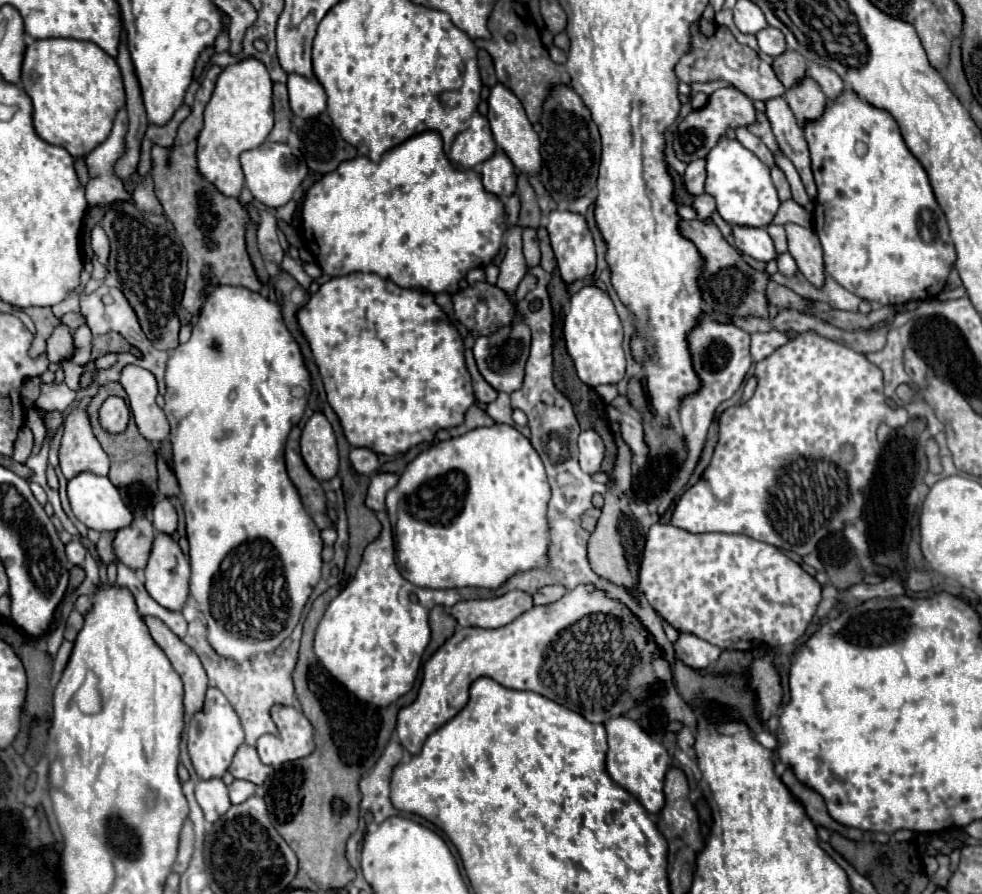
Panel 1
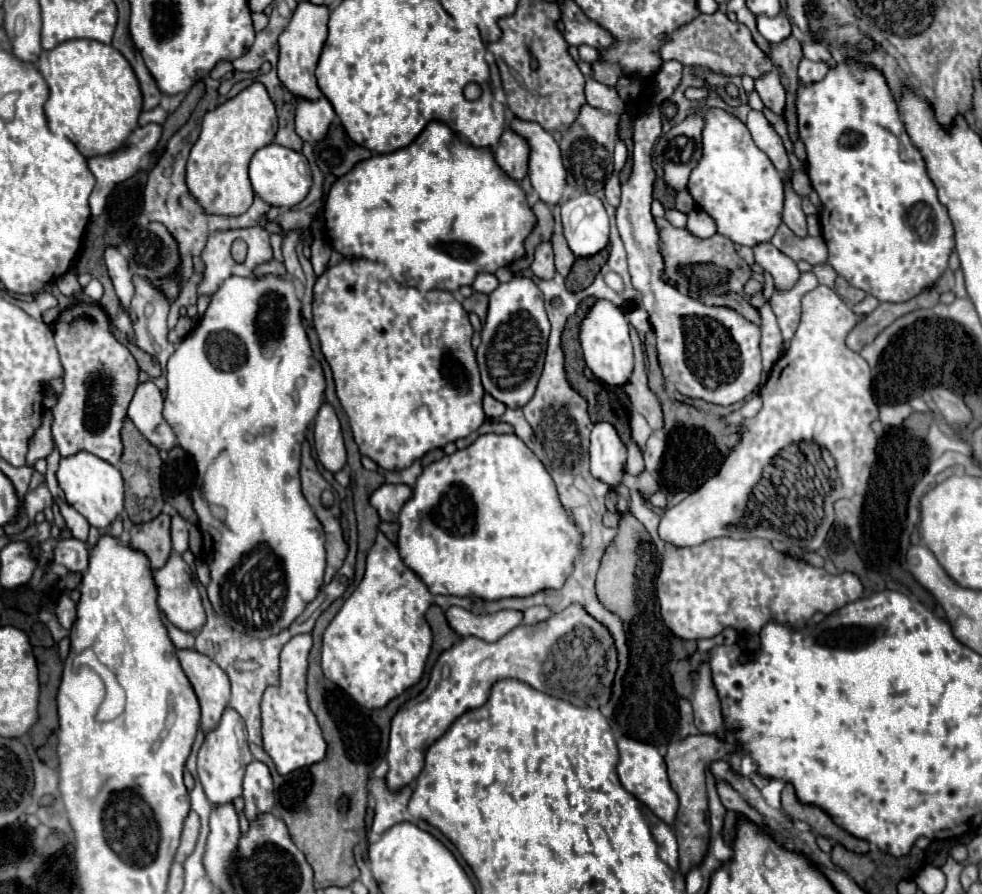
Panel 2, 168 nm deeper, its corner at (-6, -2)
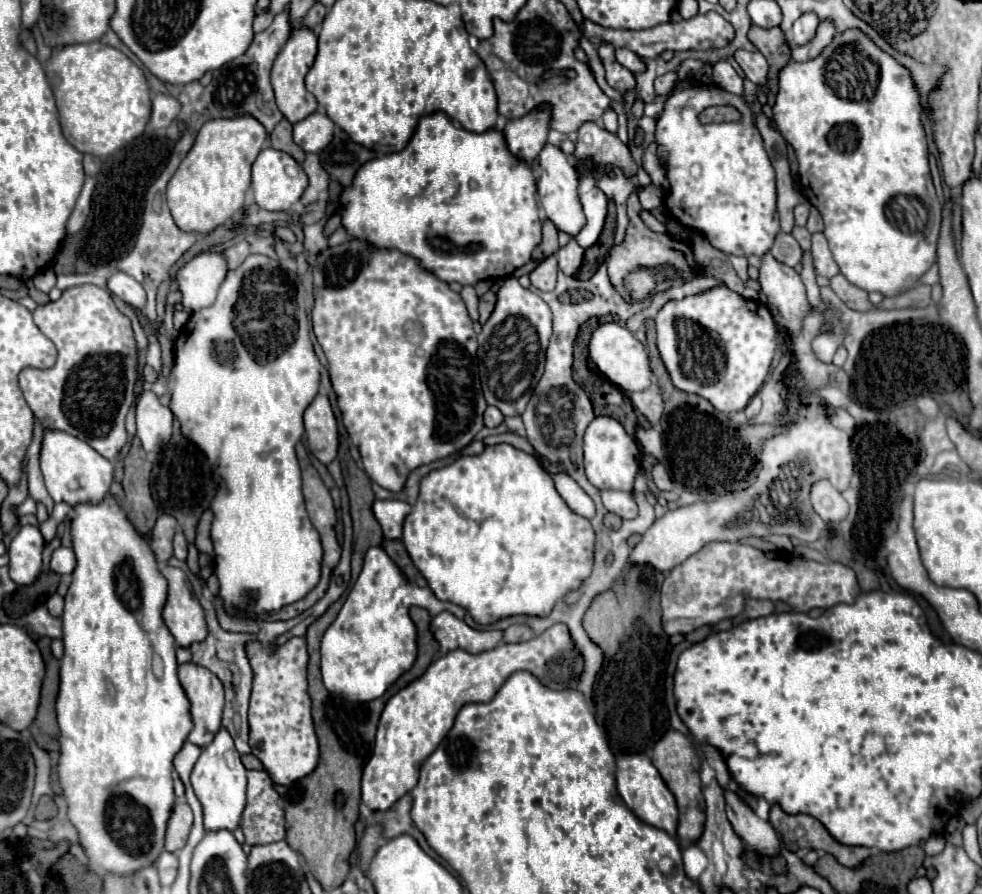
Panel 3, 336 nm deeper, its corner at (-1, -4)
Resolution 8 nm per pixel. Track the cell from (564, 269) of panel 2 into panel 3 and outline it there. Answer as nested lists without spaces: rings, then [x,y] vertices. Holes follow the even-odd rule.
[[[572,238],[566,246],[562,246],[558,252],[558,268],[566,274],[566,276],[574,276],[582,264],[582,256],[584,256],[584,250],[580,250],[580,246],[576,244],[576,240]]]

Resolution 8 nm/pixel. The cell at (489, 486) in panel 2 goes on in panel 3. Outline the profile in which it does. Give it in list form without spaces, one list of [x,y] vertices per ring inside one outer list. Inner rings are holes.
[[[498,444],[498,446],[486,446],[486,450],[482,454],[476,456],[462,456],[456,462],[432,470],[428,476],[424,476],[420,480],[420,494],[418,500],[414,504],[414,510],[406,516],[404,520],[404,532],[402,532],[402,542],[414,562],[414,566],[420,570],[420,574],[426,578],[428,586],[432,588],[432,592],[440,598],[440,600],[448,600],[454,602],[462,608],[466,608],[472,618],[478,624],[490,624],[496,622],[504,616],[514,616],[514,614],[536,614],[536,616],[548,616],[550,610],[554,608],[554,604],[568,592],[580,586],[580,582],[584,578],[588,578],[588,574],[592,572],[592,550],[594,550],[594,530],[590,526],[588,518],[582,518],[578,514],[574,514],[566,502],[560,498],[560,494],[554,488],[554,482],[550,478],[548,472],[544,472],[540,468],[540,464],[536,462],[536,458],[532,454],[526,454],[522,450],[516,450],[510,444]]]

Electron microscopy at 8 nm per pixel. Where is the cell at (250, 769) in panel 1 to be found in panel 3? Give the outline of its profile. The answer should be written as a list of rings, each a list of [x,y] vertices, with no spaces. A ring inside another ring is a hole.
[[[248,770],[248,792],[246,792],[246,808],[242,814],[242,830],[248,846],[268,844],[284,840],[284,810],[278,806],[278,792],[272,788],[272,780],[264,770]]]

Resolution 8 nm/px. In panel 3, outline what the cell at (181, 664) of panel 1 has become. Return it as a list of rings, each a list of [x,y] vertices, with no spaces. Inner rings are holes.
[[[194,662],[180,664],[178,678],[192,704],[190,714],[194,728],[188,734],[188,740],[196,746],[206,746],[212,742],[222,722],[224,686],[216,674]]]

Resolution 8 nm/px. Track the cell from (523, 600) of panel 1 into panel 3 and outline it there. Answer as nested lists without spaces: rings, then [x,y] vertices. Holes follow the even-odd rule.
[[[440,612],[432,624],[430,630],[434,638],[438,640],[442,650],[456,650],[462,648],[466,652],[478,654],[484,650],[492,650],[502,640],[502,630],[476,630],[470,628],[464,620],[456,618],[450,612]]]

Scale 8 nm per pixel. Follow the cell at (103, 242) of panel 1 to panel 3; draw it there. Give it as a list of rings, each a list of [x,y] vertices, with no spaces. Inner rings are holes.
[[[114,272],[108,278],[106,288],[114,296],[124,300],[126,304],[132,304],[134,308],[144,308],[144,304],[146,304],[146,292],[144,292],[144,288],[132,276],[128,276],[124,272]]]

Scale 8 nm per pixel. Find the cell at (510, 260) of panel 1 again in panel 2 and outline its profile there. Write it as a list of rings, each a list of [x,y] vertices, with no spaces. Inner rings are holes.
[[[515,276],[511,282],[499,284],[489,294],[489,314],[483,324],[481,344],[477,348],[477,362],[485,392],[503,402],[507,408],[525,406],[533,398],[543,372],[549,332],[551,324],[541,290],[529,278]]]

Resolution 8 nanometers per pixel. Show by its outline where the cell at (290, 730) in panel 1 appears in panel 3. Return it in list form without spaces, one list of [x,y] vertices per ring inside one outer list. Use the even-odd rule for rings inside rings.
[[[290,638],[272,654],[262,644],[250,642],[246,652],[254,670],[254,688],[248,712],[252,754],[260,758],[276,784],[292,784],[310,774],[318,764],[318,740],[314,734],[310,698],[306,692],[306,640]]]

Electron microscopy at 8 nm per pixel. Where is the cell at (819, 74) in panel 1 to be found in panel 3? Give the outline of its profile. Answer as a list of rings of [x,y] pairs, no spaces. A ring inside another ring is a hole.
[[[804,14],[804,16],[800,16],[794,22],[792,32],[788,34],[788,38],[792,38],[792,46],[804,46],[804,44],[808,44],[816,36],[818,24],[820,24],[820,20],[818,20],[816,14]]]

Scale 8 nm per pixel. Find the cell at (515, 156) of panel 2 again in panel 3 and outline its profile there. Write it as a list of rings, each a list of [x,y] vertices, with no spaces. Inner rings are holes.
[[[538,110],[536,114],[528,114],[518,120],[510,120],[506,128],[502,130],[504,140],[508,144],[508,150],[512,156],[524,160],[524,162],[534,162],[542,146],[546,144],[546,134],[548,134],[548,112]]]

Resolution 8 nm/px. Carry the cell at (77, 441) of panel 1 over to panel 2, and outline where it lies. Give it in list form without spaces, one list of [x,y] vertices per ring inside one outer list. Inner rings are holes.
[[[77,302],[63,310],[53,326],[55,344],[65,368],[61,392],[53,392],[51,386],[45,386],[45,396],[57,396],[51,408],[55,446],[61,456],[87,450],[109,464],[117,464],[123,452],[121,428],[127,420],[127,406],[139,384],[139,366],[127,346],[113,336],[109,316],[99,304]]]

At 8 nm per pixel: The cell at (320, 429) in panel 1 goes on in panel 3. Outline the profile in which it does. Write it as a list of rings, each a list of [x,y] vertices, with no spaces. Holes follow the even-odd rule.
[[[316,396],[304,412],[304,426],[310,452],[322,462],[330,464],[338,452],[338,426],[332,406],[326,396]]]

